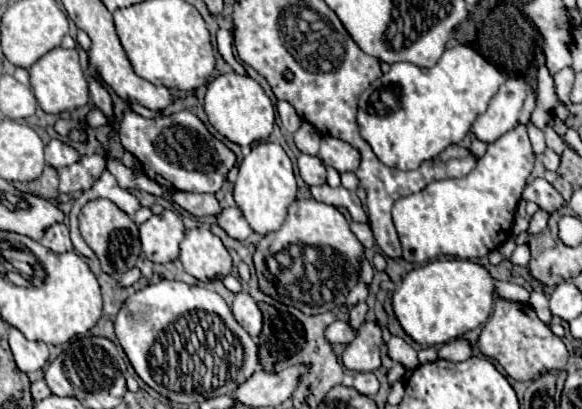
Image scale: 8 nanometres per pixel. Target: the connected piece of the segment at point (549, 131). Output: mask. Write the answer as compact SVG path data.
M546 126L544 135L547 147L553 149L559 156L562 156L566 144L560 140L559 135L550 126Z

